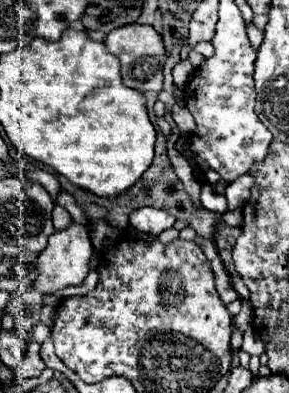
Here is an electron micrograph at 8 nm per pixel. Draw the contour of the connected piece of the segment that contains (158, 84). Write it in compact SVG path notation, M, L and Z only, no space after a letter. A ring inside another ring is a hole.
M133 23L133 25L113 29L105 39L105 47L109 49L109 53L119 57L123 83L127 87L133 87L133 89L137 89L141 93L161 91L163 89L163 65L165 65L167 55L165 55L163 39L153 27Z

